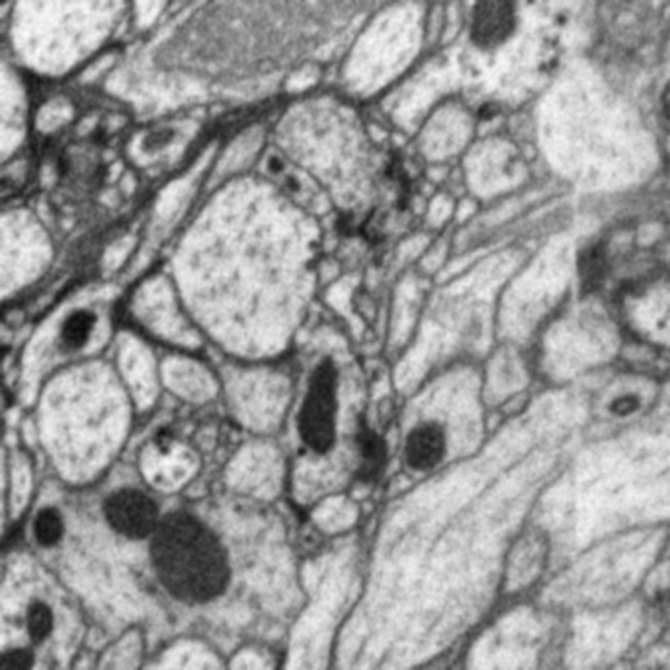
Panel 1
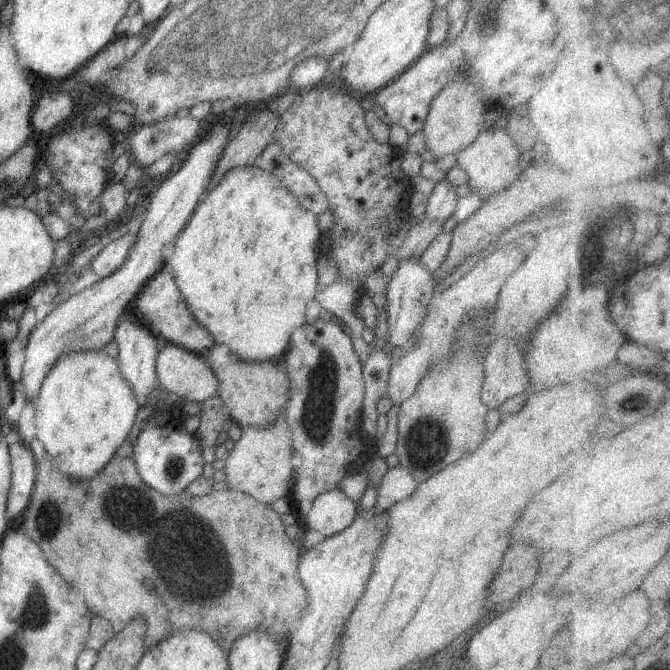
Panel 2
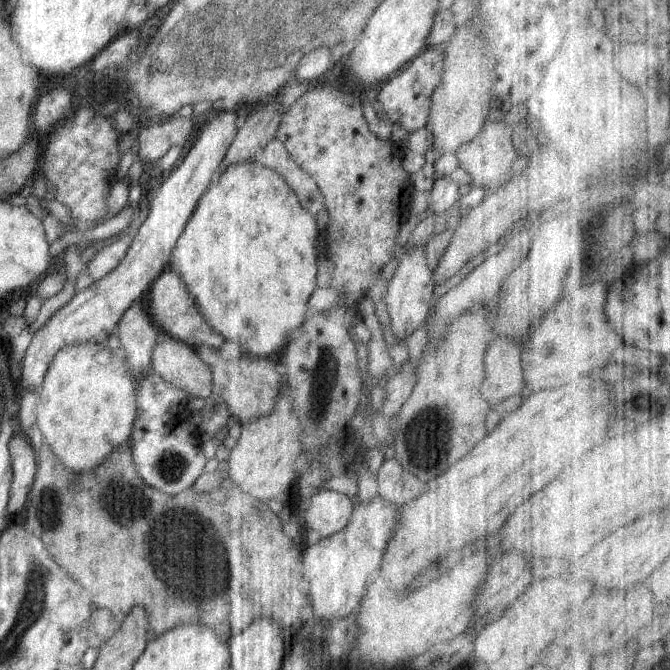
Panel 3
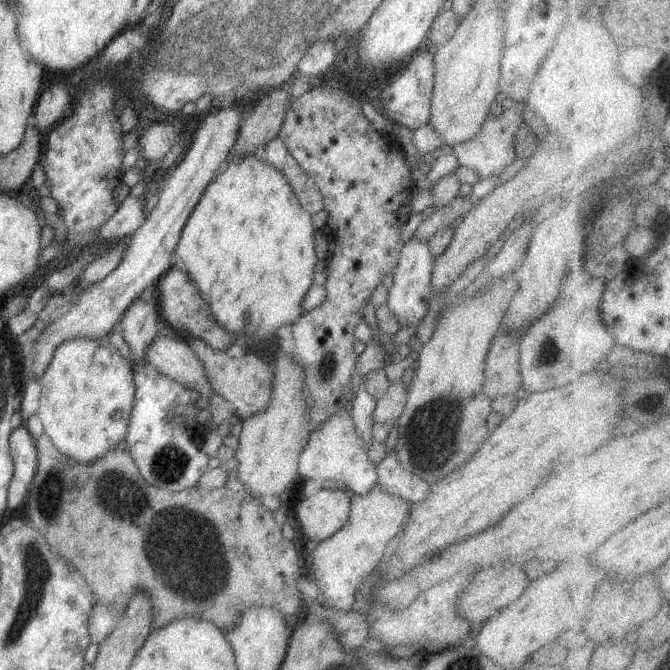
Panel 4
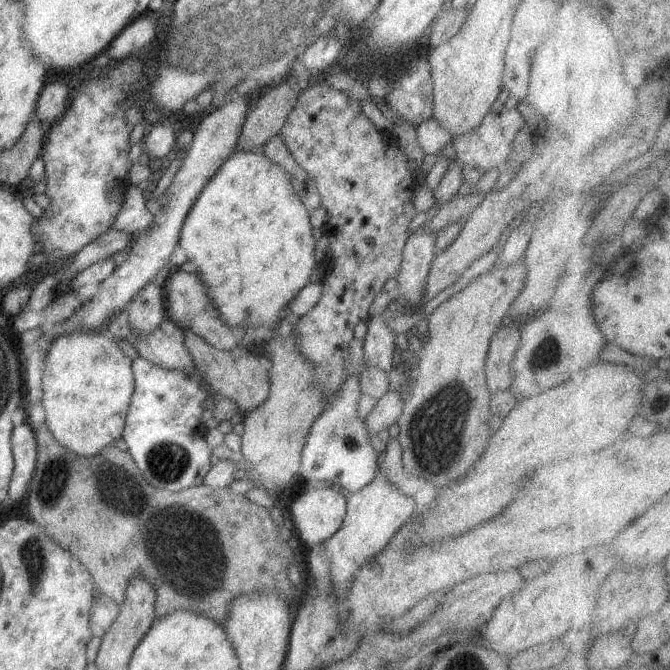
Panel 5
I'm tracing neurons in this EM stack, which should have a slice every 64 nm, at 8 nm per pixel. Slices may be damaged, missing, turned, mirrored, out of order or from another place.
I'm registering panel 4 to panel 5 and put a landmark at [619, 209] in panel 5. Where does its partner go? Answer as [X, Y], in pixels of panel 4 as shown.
[619, 209]

